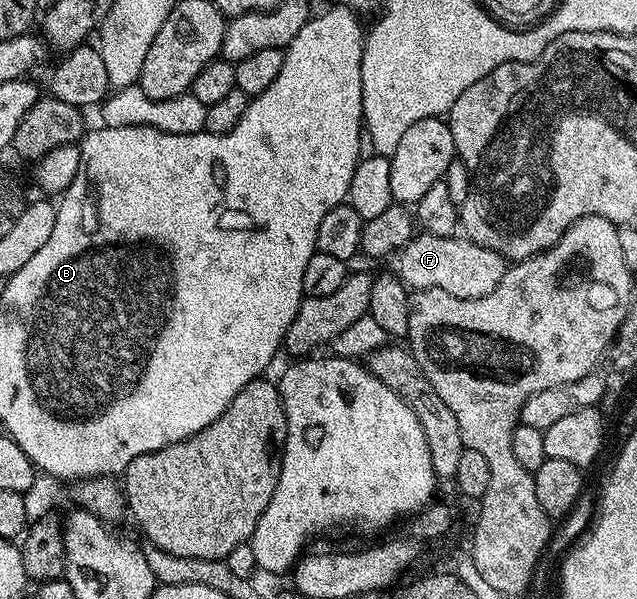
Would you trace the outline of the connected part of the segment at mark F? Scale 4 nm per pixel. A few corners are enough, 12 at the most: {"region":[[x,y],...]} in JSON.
{"region":[[413,234],[398,252],[409,289],[494,293],[506,260],[466,237]]}

